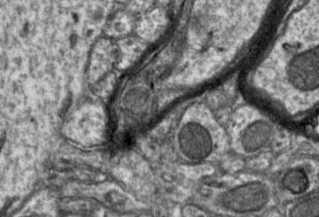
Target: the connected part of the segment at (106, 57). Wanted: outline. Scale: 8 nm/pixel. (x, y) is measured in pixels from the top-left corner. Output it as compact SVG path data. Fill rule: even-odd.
M105 35L99 37L90 51L86 71L86 82L89 86L101 80L109 72L113 72L118 61L119 49L115 40Z

